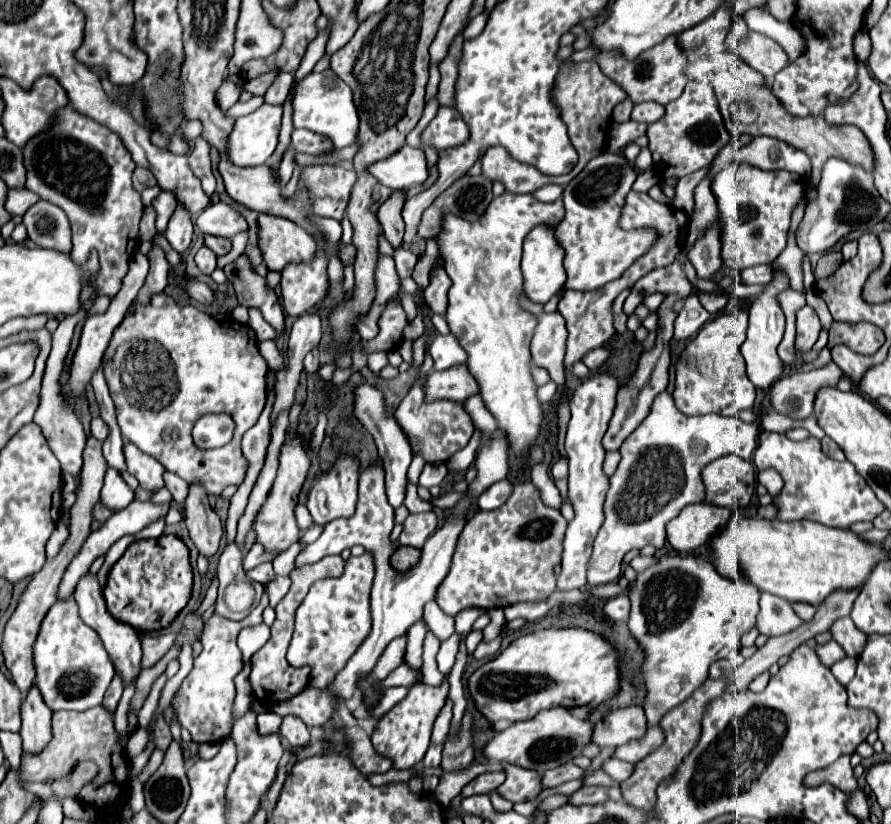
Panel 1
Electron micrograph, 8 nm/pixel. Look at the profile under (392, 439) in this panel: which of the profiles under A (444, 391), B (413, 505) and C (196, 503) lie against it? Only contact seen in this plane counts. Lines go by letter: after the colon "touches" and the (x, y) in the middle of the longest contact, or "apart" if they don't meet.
A: apart
B: touches (405, 494)
C: apart

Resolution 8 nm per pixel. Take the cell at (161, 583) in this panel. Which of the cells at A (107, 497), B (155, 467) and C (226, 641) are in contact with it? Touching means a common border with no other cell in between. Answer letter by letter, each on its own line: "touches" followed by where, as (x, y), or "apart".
A: apart
B: apart
C: apart

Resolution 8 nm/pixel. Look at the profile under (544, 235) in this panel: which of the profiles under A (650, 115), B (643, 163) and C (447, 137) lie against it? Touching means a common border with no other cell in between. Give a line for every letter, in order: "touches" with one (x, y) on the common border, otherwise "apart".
A: apart
B: apart
C: apart

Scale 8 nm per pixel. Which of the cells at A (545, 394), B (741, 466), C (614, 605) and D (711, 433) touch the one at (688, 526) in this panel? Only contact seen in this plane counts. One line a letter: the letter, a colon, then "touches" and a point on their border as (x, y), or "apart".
A: apart
B: touches (718, 506)
C: apart
D: touches (677, 515)

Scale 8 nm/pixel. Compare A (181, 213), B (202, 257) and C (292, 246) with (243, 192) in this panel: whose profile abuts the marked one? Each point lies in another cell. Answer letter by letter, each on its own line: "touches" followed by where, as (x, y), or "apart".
A: apart
B: apart
C: touches (281, 217)

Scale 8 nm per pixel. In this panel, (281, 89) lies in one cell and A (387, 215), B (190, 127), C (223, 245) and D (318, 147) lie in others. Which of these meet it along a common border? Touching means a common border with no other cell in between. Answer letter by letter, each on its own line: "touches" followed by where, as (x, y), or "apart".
A: apart
B: apart
C: apart
D: apart

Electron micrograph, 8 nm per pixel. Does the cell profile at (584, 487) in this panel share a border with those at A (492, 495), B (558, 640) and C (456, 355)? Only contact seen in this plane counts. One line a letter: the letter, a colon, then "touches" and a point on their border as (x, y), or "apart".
A: apart
B: apart
C: apart

